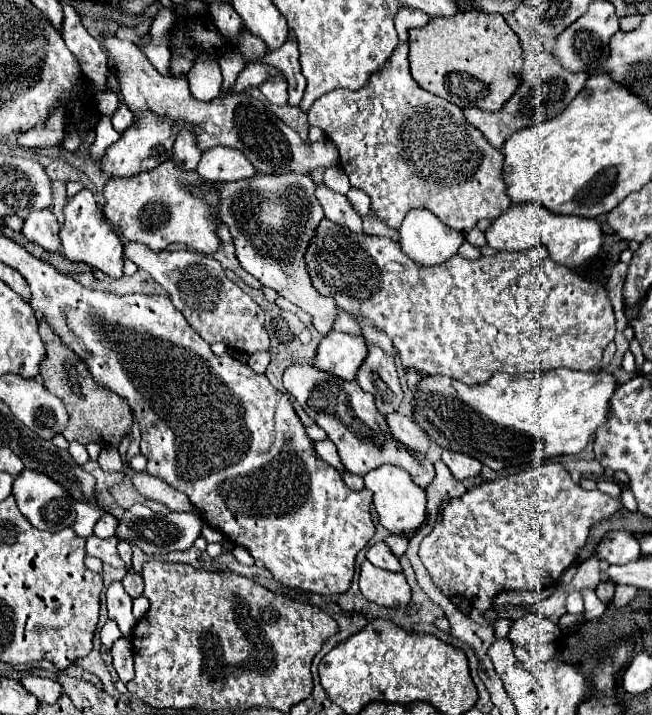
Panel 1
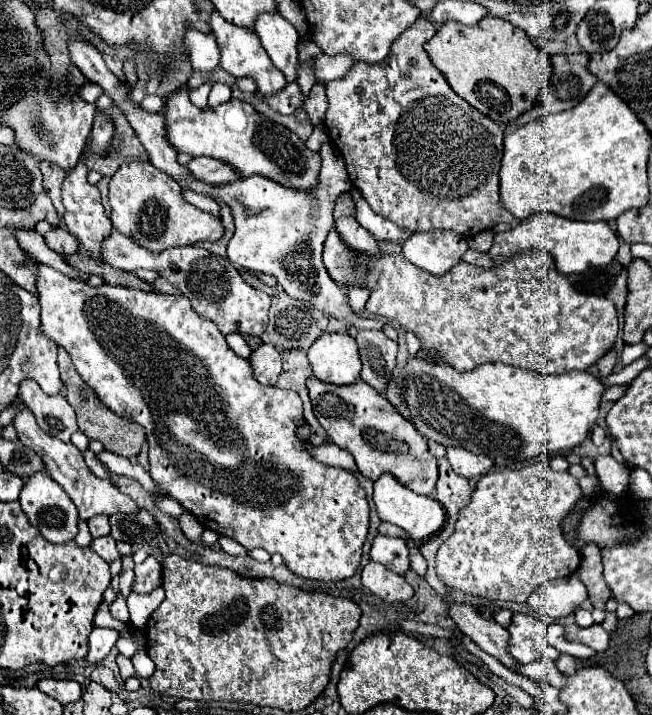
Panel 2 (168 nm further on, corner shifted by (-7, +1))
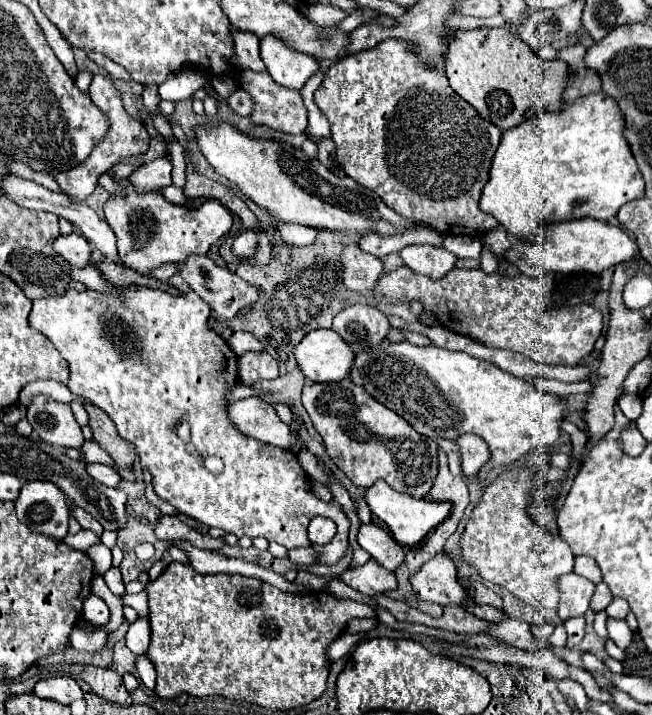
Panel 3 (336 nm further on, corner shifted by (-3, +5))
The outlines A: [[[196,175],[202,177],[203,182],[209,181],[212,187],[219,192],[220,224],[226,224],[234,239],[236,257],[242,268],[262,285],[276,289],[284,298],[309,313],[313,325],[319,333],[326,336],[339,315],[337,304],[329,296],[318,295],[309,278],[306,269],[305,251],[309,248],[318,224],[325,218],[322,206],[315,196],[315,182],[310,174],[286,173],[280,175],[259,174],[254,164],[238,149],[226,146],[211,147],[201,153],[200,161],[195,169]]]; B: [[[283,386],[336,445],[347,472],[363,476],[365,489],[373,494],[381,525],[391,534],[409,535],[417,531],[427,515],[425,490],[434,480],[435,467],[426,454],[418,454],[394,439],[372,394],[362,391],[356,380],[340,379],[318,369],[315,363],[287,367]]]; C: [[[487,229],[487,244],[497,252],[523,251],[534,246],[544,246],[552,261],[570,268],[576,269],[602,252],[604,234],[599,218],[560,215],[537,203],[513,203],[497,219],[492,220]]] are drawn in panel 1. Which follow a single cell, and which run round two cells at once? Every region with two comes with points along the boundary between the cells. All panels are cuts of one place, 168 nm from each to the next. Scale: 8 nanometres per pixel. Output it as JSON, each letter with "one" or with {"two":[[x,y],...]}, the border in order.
{"A":{"two":[[258,174],[238,180],[214,181],[211,184]]},"B":{"two":[[362,475],[384,463],[395,464],[403,468],[411,480],[424,490]]},"C":"one"}

